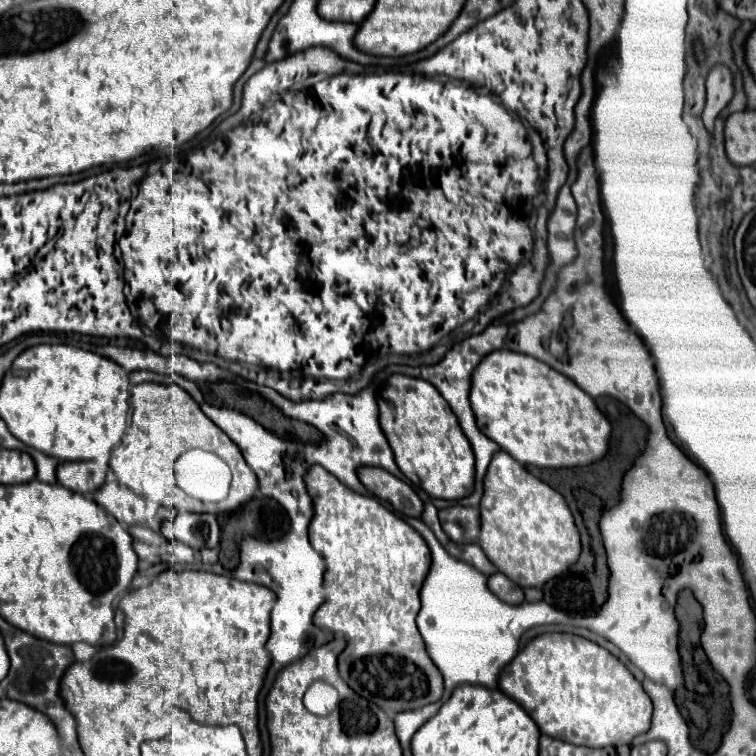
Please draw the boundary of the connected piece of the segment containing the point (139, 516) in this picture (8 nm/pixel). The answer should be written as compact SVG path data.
M118 479L116 481L108 481L104 483L96 493L94 493L94 501L100 503L100 507L104 507L110 515L114 515L120 523L124 525L142 525L146 521L146 515L144 515L144 499L138 497L136 493L132 493L128 487L122 487L118 485Z

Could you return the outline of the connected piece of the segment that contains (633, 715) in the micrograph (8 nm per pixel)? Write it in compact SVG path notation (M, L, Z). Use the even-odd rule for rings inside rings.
M544 633L534 637L516 655L516 659L512 659L512 663L500 671L498 689L520 703L544 735L568 741L572 745L628 745L636 735L648 731L648 719L652 715L652 701L648 701L648 695L632 673L604 647L572 633Z

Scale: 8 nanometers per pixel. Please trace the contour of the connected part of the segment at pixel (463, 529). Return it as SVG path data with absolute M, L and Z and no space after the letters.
M454 505L438 511L440 525L454 543L476 543L480 531L480 513L476 507Z

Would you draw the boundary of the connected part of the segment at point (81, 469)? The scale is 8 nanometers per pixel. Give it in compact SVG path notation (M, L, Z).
M62 461L56 469L56 479L76 493L90 493L104 483L106 469L96 461Z

